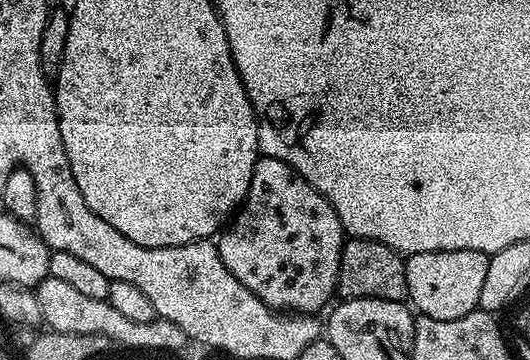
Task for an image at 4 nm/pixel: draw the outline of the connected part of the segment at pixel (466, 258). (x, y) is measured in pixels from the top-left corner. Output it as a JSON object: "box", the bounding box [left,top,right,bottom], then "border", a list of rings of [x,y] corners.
{"box":[405,250,489,320],"border":[[[436,250],[435,252],[412,254],[411,256],[405,257],[409,303],[421,315],[427,316],[428,318],[440,318],[441,320],[464,318],[468,313],[478,308],[480,289],[484,283],[489,261],[489,255],[480,250]]]}

